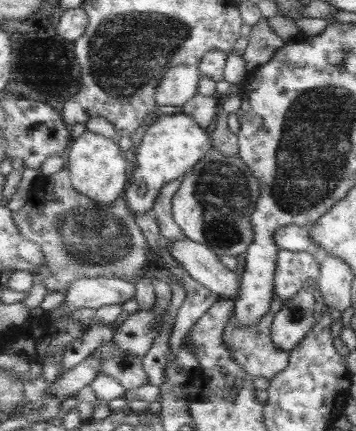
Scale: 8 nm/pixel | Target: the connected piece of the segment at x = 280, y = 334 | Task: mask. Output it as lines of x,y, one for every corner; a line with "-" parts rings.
309,289
301,290
282,304
271,328
274,344
285,351
296,348
318,324
320,317
314,314
318,308
314,293

